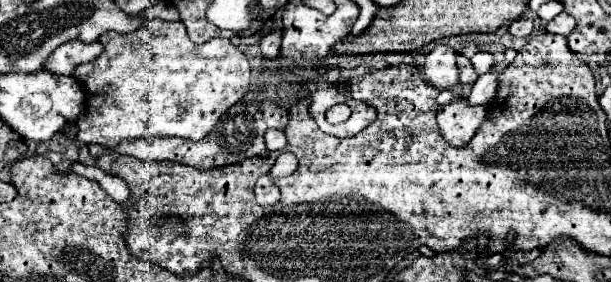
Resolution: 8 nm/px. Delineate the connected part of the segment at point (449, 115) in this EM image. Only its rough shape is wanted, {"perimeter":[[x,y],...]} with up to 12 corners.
{"perimeter":[[486,105],[440,107],[438,127],[454,147],[468,145]]}

